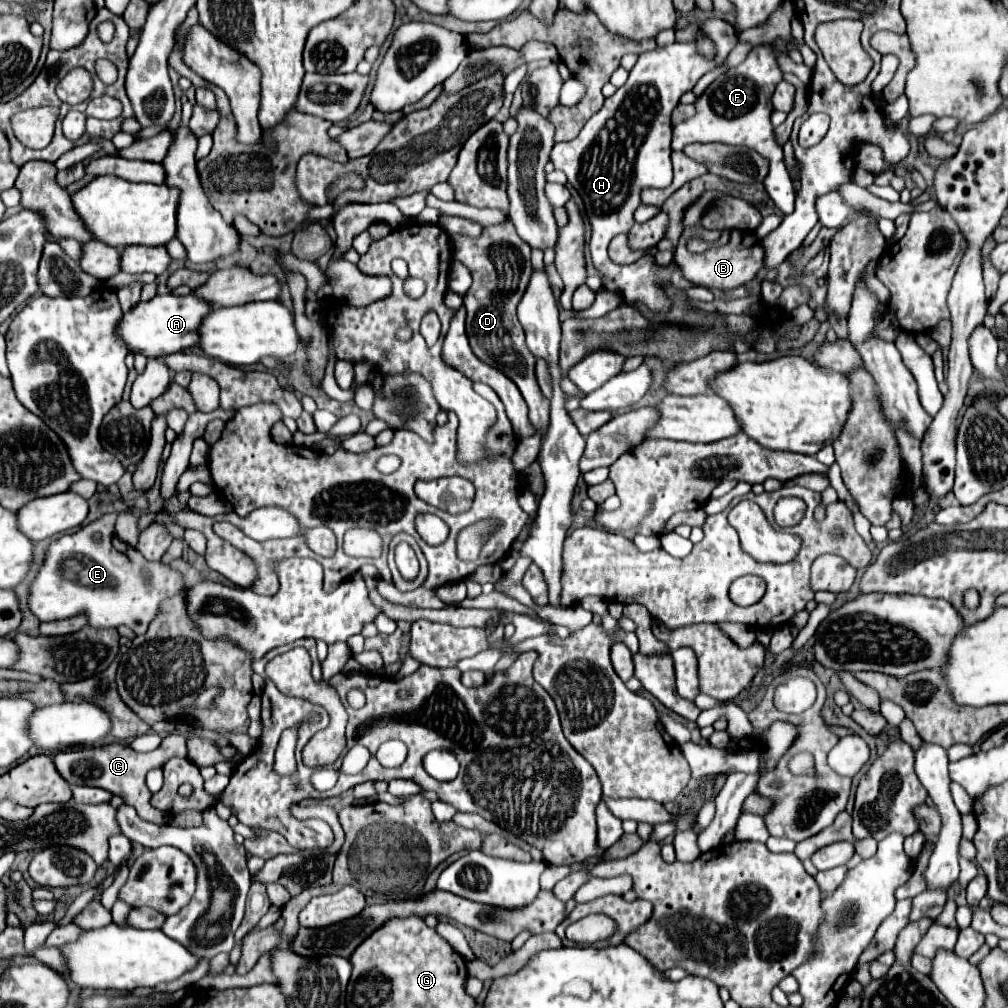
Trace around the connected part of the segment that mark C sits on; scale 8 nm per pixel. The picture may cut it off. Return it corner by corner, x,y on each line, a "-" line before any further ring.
171,733
171,735
163,737
163,743
155,751
149,751
149,753
133,751
125,743
111,743
111,745
103,745
103,747
65,749
65,751
59,751
53,755
53,765
69,785
89,785
89,787
107,789
113,795
123,797
127,805
135,807
141,819
163,825
163,823
167,823
167,817
163,811
159,811
151,805
151,791
145,785
145,775
151,769
163,767
173,757
187,757
185,739
179,733

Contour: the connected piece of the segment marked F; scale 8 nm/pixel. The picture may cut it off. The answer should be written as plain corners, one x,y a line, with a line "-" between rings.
769,43
757,45
749,51
747,59
725,75
717,77
703,95
695,101
695,115
673,127
675,151
681,151
689,143
725,143
725,145
743,145
759,151
759,155
769,159
769,172
763,185
781,213
789,215
795,203
795,189
789,179
787,167
783,163
783,149
777,141
775,127
771,125
771,95
775,85
781,81
781,69
777,65
775,53

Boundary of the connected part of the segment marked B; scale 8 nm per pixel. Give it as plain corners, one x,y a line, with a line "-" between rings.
699,223
687,227
681,233
679,243
677,243
677,249
675,249
675,263
679,265
683,277
691,285
699,285
699,287
707,287
707,289
729,291
729,289
747,285
765,267
765,249
761,245
761,239
755,235
755,231
731,229
731,241
725,247
711,247
711,251
705,251
705,253
699,253
699,255
687,251
687,241
691,241
693,237
699,237
703,241
715,241
719,235
721,235
721,231
703,229

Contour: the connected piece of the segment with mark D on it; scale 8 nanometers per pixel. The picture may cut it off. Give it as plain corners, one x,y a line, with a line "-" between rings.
507,219
497,225
483,227
479,237
469,237
465,233
455,233
449,237
451,253
457,261
461,261
473,275
473,285
463,297
463,305
467,309
467,337
471,349
479,359
503,371
521,391
523,399
529,405
529,419
535,429
547,431
549,419
549,399
545,399
539,391
535,379
535,359
525,345
523,327
517,319
517,305
523,297
529,279
533,275
531,267
531,247
519,239
513,223

